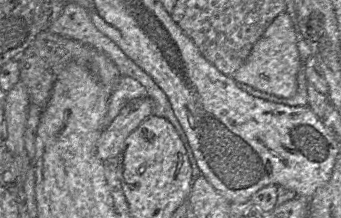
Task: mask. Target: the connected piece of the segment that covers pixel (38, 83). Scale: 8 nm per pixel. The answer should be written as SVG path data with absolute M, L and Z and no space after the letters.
M49 29L42 30L39 32L31 44L21 53L21 55L17 58L17 62L19 65L19 78L20 81L25 85L29 102L32 104L30 110L28 110L28 119L25 129L25 141L26 141L26 150L27 156L30 160L32 160L35 156L35 138L36 138L36 131L37 126L39 124L40 115L44 107L49 101L51 96L51 92L53 89L53 85L57 80L59 74L64 70L64 68L70 63L76 63L88 69L91 74L95 77L95 79L106 89L111 91L113 87L118 82L119 78L121 77L120 72L116 65L103 53L97 51L96 49L92 48L89 45L86 45L82 42L65 38L59 36L55 33L49 31Z

